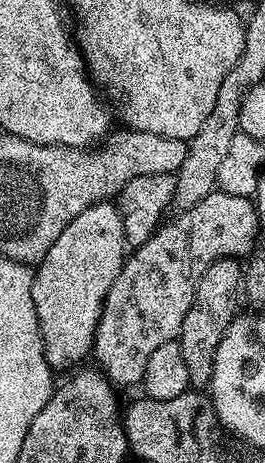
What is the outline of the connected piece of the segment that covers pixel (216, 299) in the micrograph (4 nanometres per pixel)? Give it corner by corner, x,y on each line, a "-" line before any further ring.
238,258
218,259
201,277
193,305
185,313
185,321
179,330
178,345
185,357
185,366
189,368
189,381
195,389
210,388
213,377
213,361
217,357
217,345
225,337
225,331
234,321
241,304
241,284
245,274

